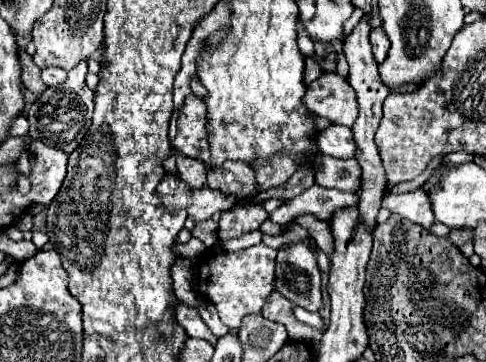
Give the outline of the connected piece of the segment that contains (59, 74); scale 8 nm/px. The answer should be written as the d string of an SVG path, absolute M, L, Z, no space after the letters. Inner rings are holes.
M49 67L41 71L41 79L45 85L59 85L61 81L65 81L65 77L67 77L67 71L59 67Z

